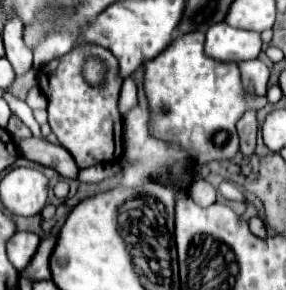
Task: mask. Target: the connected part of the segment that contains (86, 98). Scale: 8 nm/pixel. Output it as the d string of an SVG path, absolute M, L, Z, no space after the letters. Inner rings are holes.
M95 43L79 45L75 51L67 53L63 59L59 59L59 71L53 71L49 77L49 87L41 87L47 101L49 101L49 125L51 131L57 135L59 143L73 155L75 163L85 169L99 163L115 163L119 161L123 147L121 147L121 123L123 117L119 113L119 91L121 91L121 75L119 75L119 61L113 53L107 55L107 51ZM87 55L101 57L107 67L111 69L111 81L107 81L103 87L91 87L81 77L81 65Z

